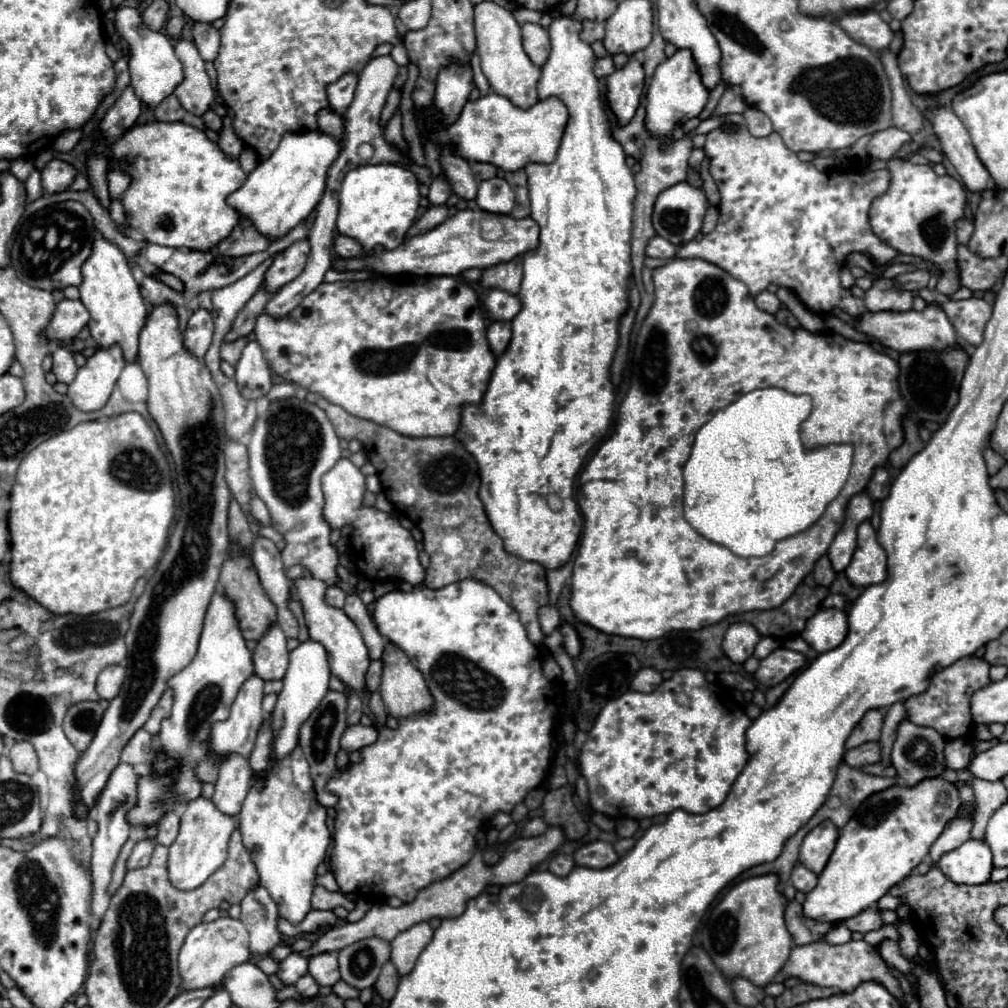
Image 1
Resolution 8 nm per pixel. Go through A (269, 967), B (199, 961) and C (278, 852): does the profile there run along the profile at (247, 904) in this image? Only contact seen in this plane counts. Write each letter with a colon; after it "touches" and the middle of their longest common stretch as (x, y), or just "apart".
A: touches (259, 957)
B: touches (248, 934)
C: touches (270, 897)

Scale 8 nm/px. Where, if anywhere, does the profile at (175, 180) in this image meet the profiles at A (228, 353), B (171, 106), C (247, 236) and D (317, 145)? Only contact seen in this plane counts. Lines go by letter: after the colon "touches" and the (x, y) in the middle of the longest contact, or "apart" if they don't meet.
A: apart
B: touches (182, 122)
C: touches (227, 236)
D: touches (233, 192)

